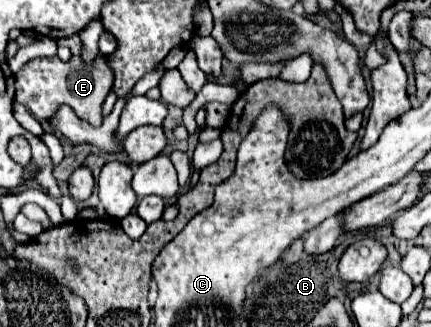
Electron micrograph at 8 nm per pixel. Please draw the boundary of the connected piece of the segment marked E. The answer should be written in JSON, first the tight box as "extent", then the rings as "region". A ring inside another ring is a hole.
{"extent":[16,43,114,127],"region":[[[82,43],[68,45],[72,51],[70,61],[60,61],[54,57],[38,57],[28,61],[16,75],[16,101],[30,109],[30,113],[40,121],[50,121],[60,105],[68,105],[82,121],[98,127],[102,123],[102,103],[112,89],[114,71],[108,65],[108,57],[98,53],[92,65],[82,61]]]}

